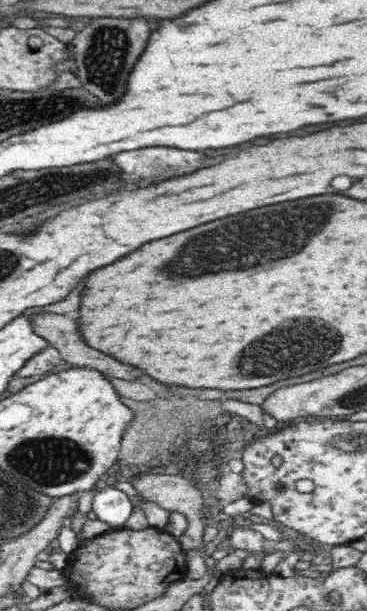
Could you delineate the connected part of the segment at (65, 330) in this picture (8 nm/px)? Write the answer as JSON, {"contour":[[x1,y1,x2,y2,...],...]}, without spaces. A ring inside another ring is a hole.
{"contour":[[52,312,35,314,32,318,32,327,34,327,37,335,46,339,52,347,59,350,61,357,68,362,69,366,92,366,92,368,96,368,96,370,100,370,100,372,104,372,104,374,110,374,110,376,114,376,114,378,124,378,124,380,136,380,138,376,144,374,142,370,138,370,138,368,134,368,134,366,128,366,128,364,124,364,124,362,118,362,116,358,112,358,112,356,108,356,108,354,104,354,104,352,100,352,100,350,92,350,92,348,84,342,84,338,82,338,82,334,80,334,80,330,78,330,78,322,72,320,72,318,66,318,64,314]]}

